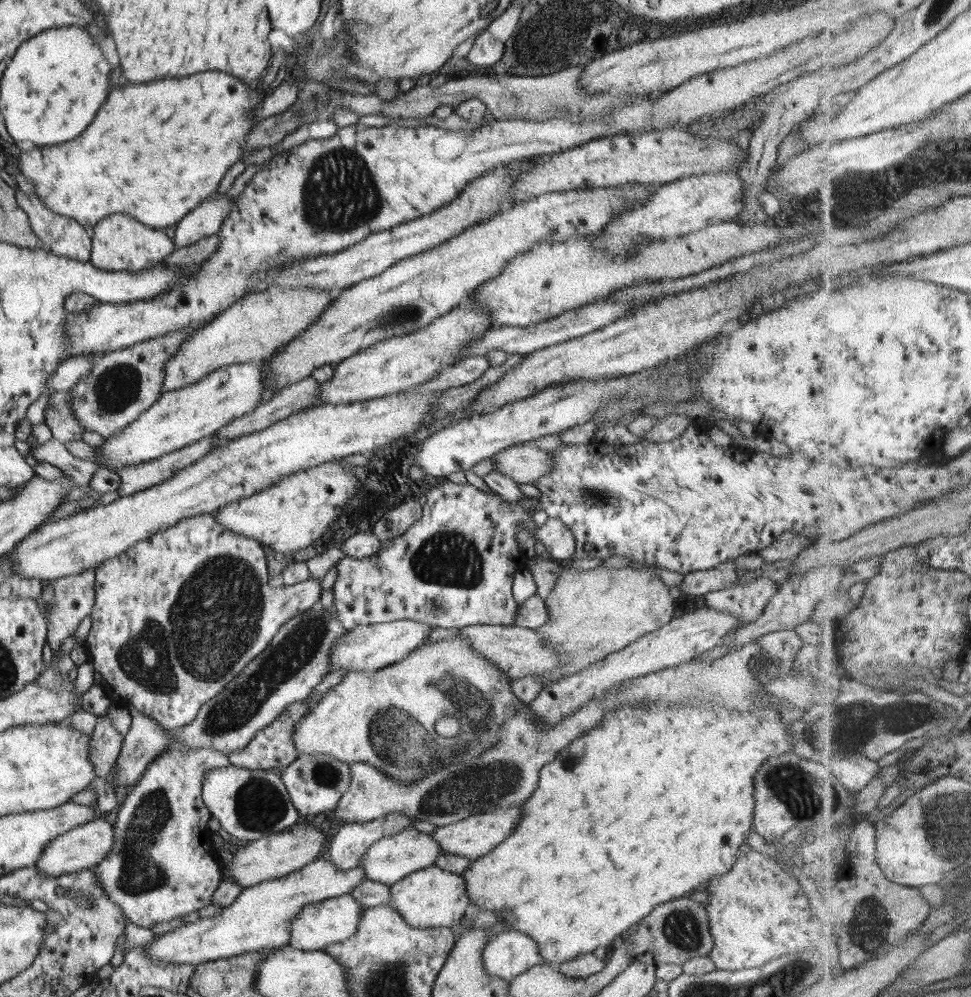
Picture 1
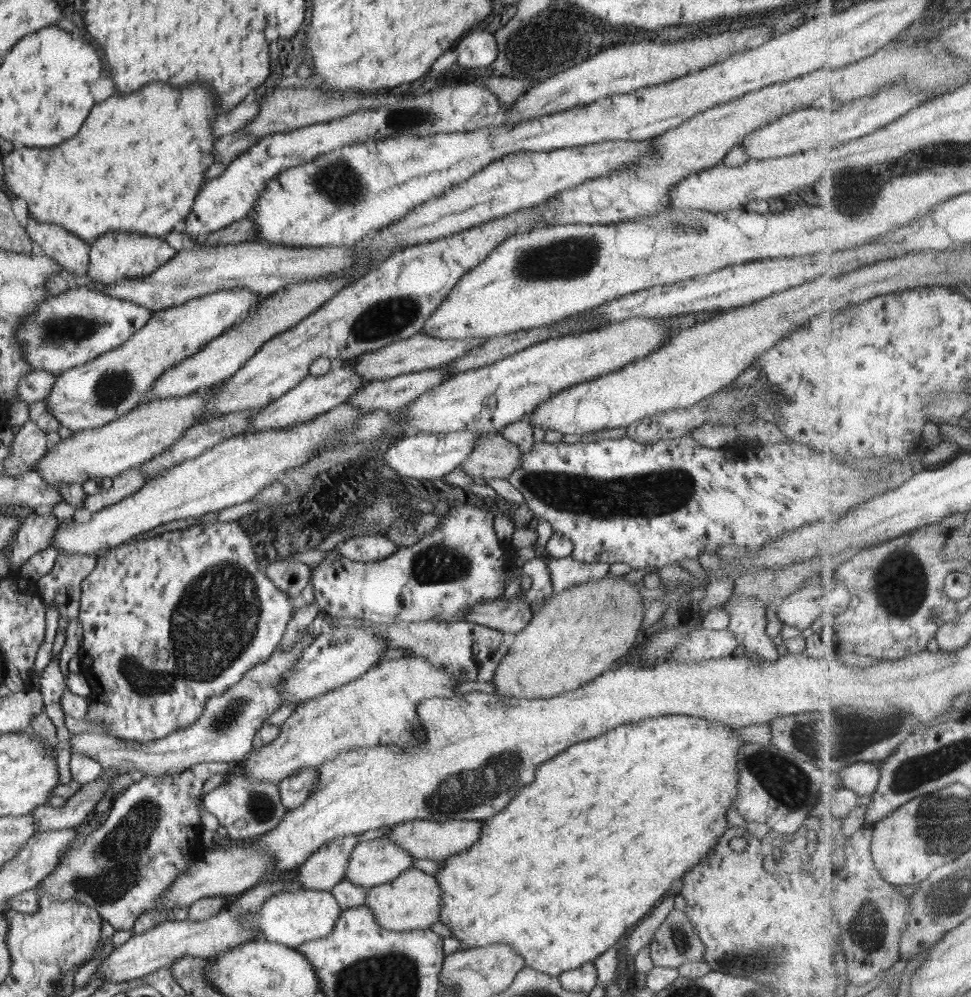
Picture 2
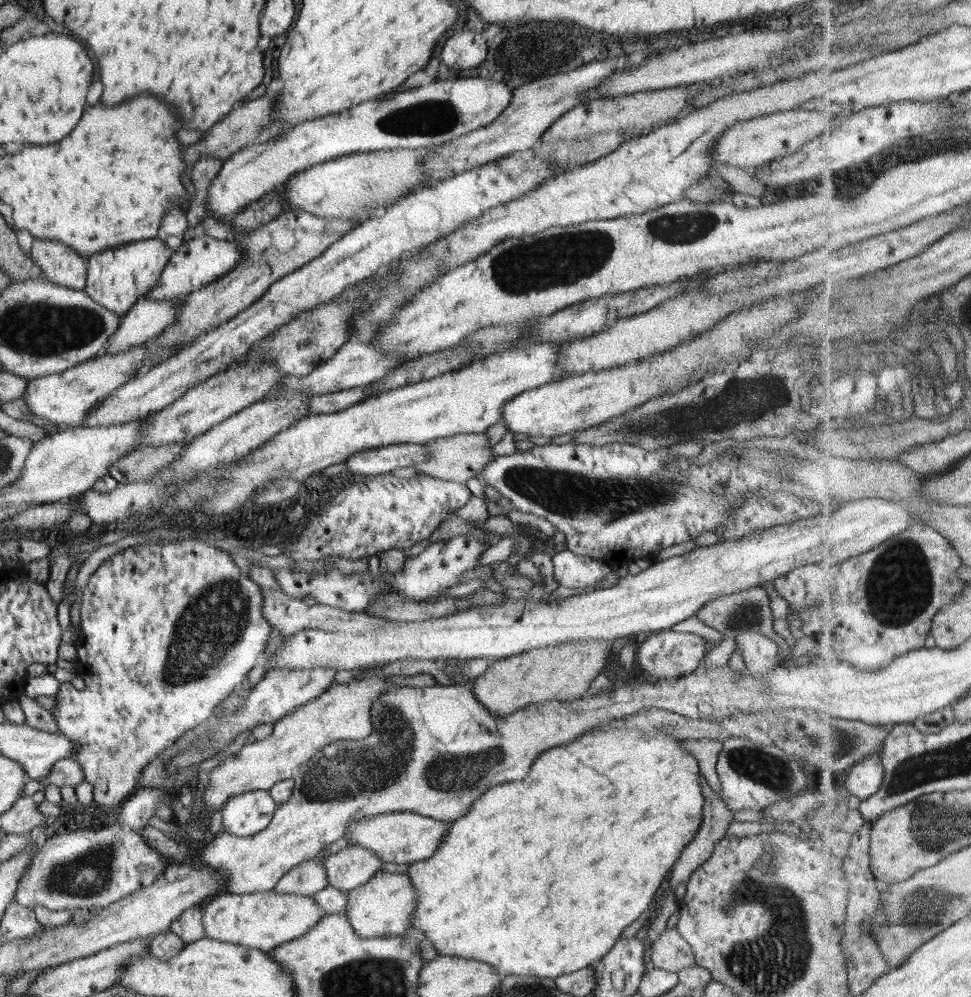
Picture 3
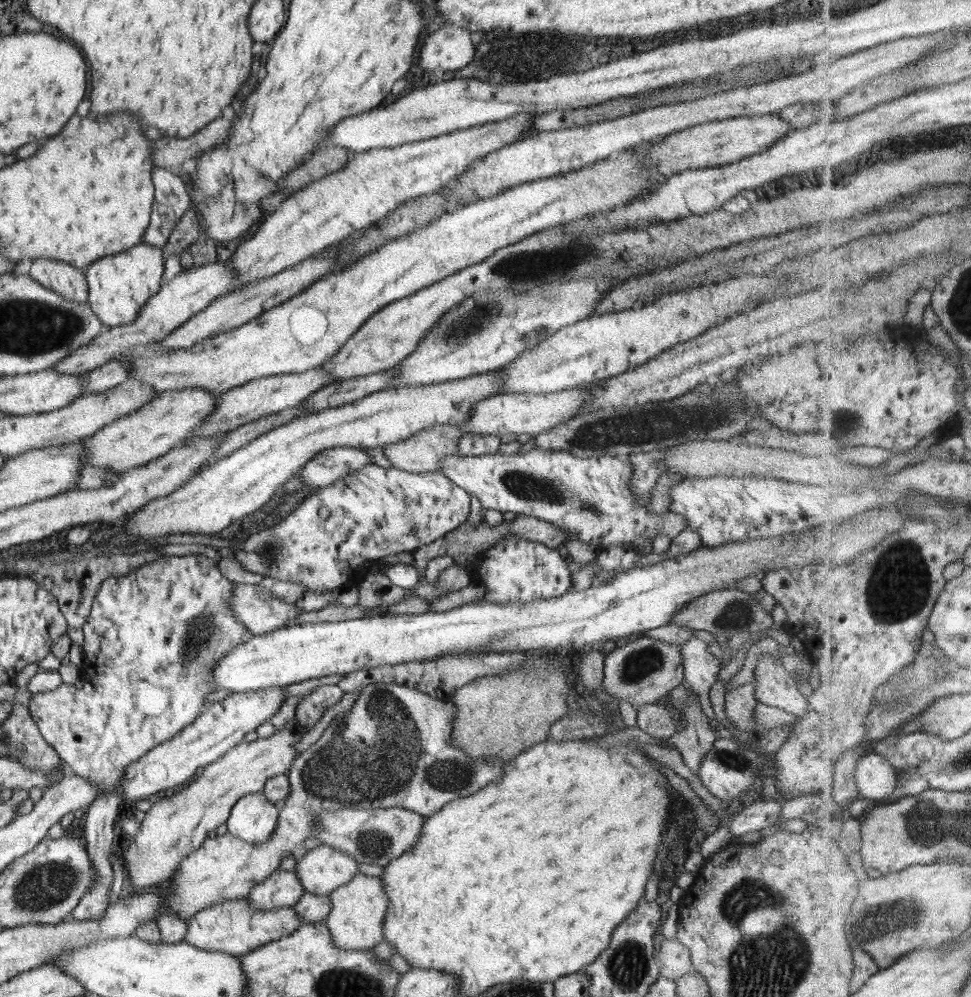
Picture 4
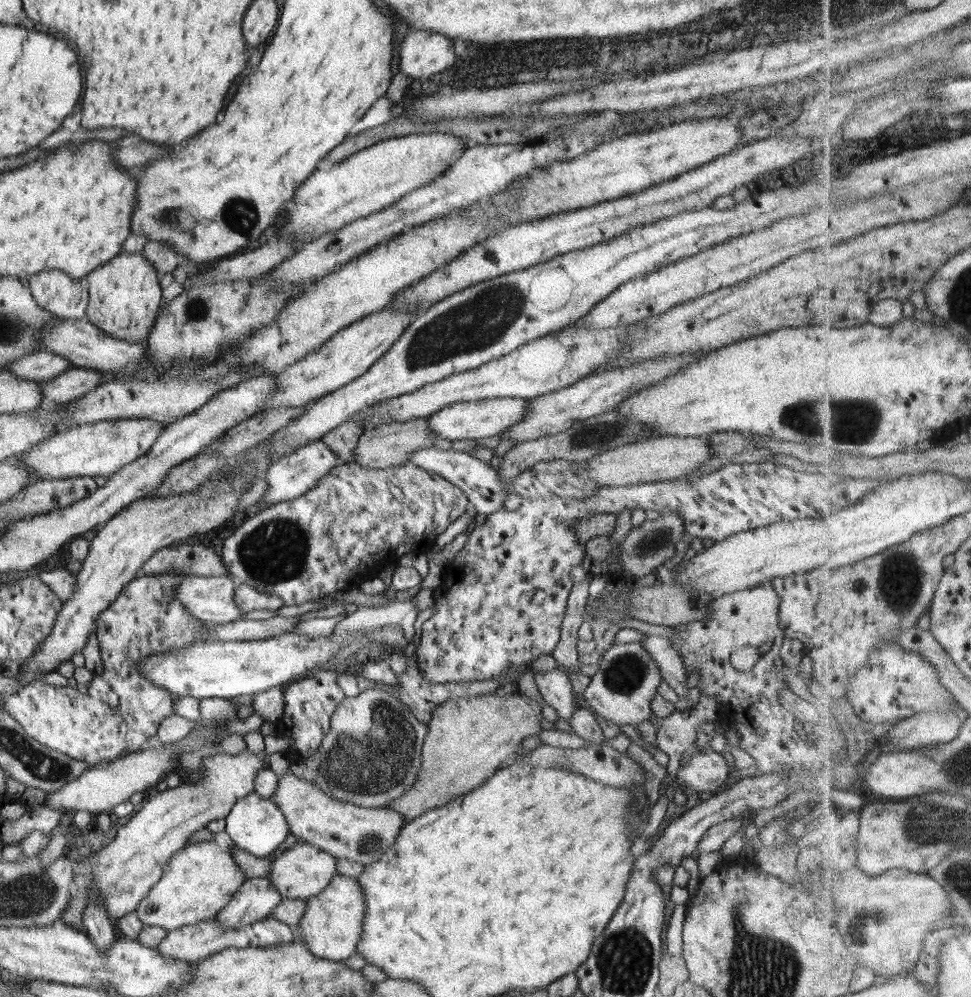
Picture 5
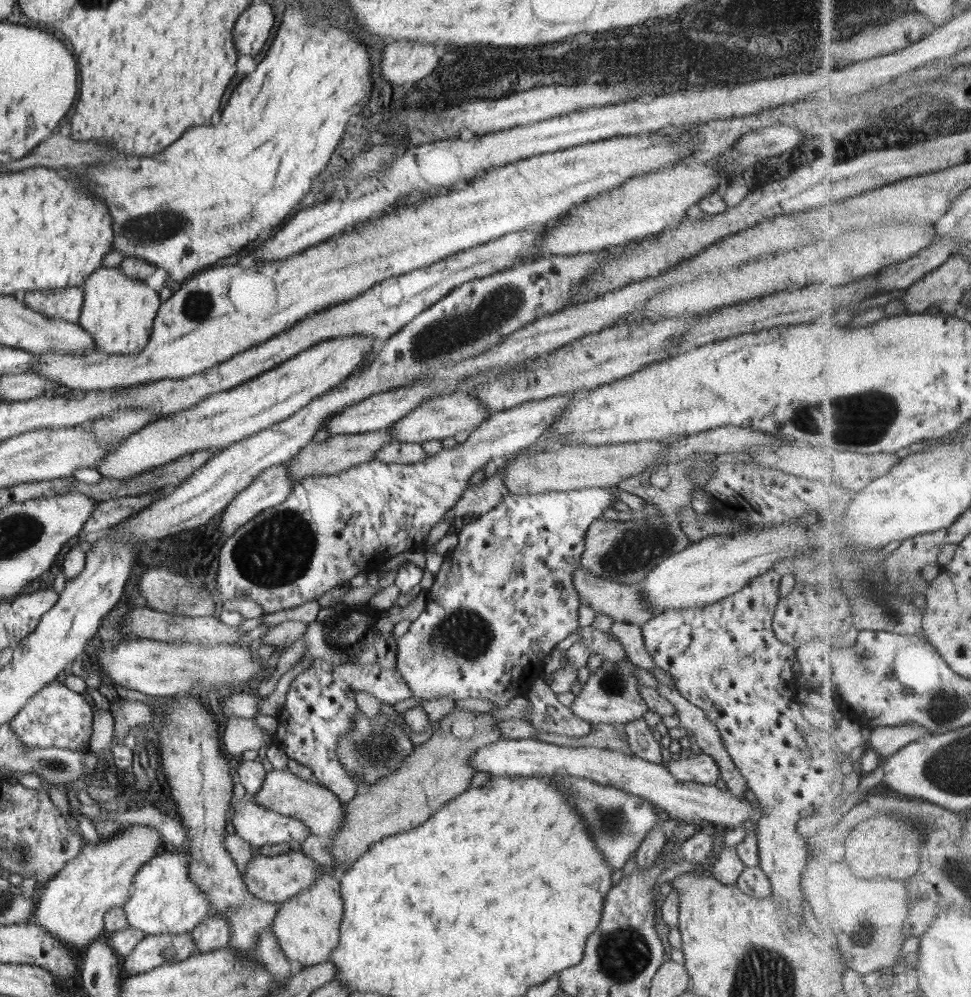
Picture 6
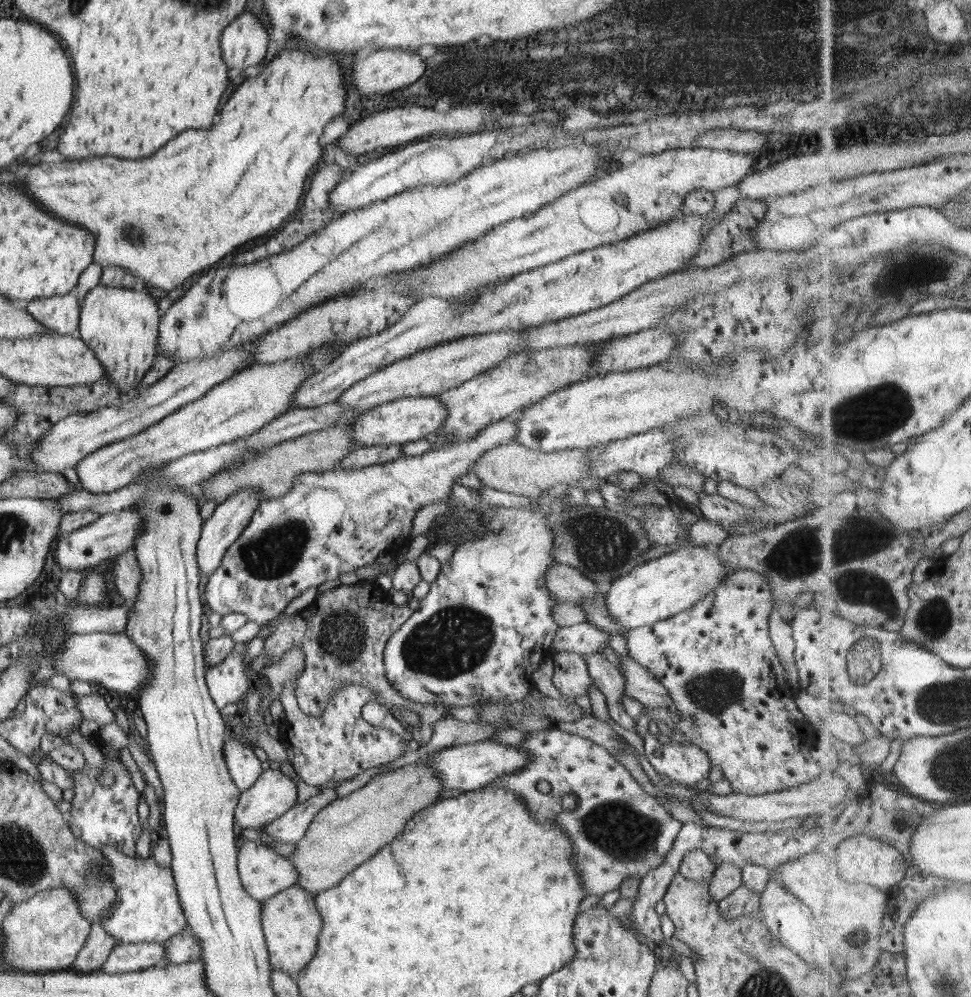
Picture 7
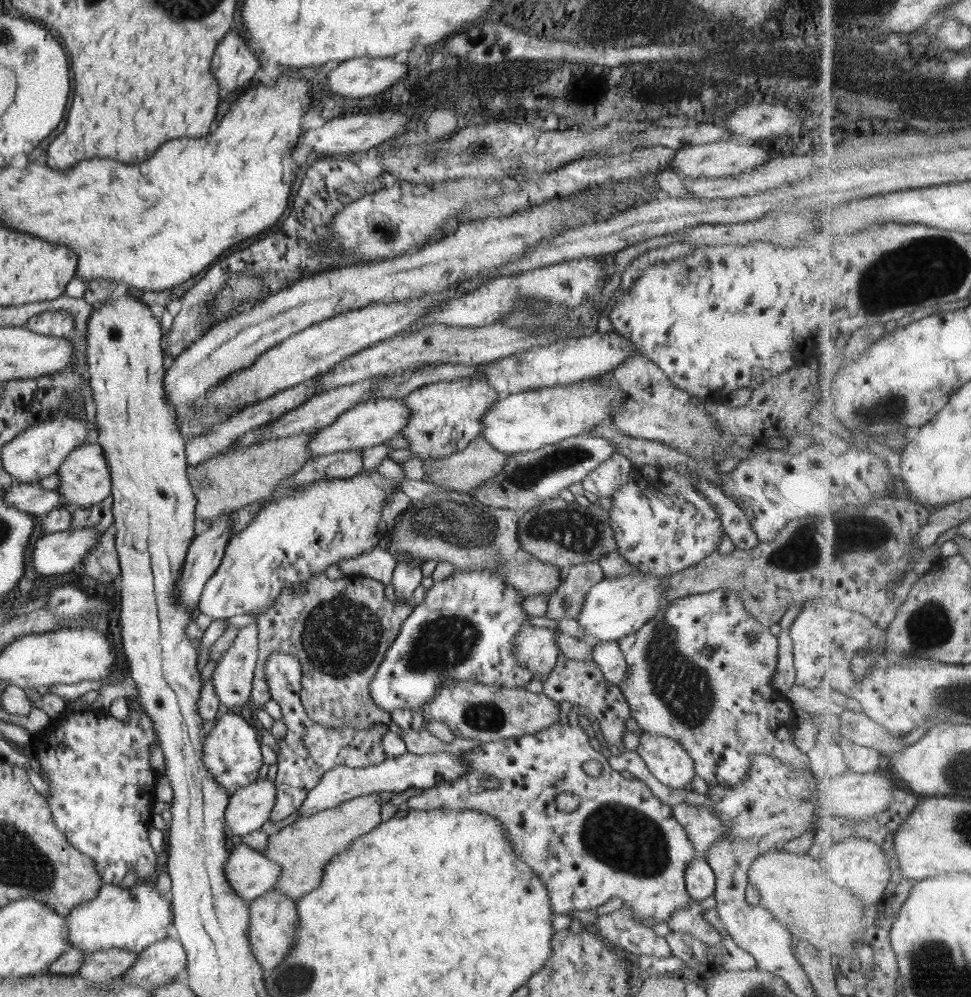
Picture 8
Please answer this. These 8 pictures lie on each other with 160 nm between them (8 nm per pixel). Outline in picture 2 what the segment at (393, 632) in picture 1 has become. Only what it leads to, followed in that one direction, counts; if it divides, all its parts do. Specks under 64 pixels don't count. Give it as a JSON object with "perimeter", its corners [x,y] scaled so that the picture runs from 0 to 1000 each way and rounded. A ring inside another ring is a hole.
{"perimeter":[[[356,627],[335,631],[317,650],[310,654],[303,668],[291,676],[291,686],[289,686],[291,706],[315,704],[371,680],[390,665],[399,648],[401,646],[393,637],[377,628],[367,630]]]}

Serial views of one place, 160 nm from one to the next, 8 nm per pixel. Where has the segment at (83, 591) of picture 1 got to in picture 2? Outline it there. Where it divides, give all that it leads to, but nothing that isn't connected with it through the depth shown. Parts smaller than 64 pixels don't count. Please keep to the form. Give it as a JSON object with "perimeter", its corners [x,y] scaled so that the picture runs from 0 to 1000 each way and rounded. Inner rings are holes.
{"perimeter":[[[62,555],[51,574],[37,583],[38,593],[46,610],[58,608],[61,618],[69,624],[79,620],[84,583],[99,567],[99,557]]]}

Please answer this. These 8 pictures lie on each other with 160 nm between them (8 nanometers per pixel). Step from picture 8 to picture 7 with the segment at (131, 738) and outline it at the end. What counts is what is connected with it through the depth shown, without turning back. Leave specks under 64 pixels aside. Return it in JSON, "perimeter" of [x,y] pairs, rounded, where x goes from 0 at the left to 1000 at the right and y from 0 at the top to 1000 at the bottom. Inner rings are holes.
{"perimeter":[[[101,737],[101,741],[105,744],[105,747],[110,750],[111,753],[106,754],[109,759],[109,765],[105,767],[105,770],[100,770],[89,765],[87,771],[82,775],[73,775],[76,788],[76,800],[74,805],[74,812],[72,813],[72,821],[70,828],[76,837],[76,841],[79,841],[82,845],[91,846],[95,848],[99,853],[102,853],[105,848],[111,848],[112,850],[119,851],[119,854],[128,859],[134,861],[141,860],[139,847],[144,841],[148,827],[144,826],[142,817],[142,807],[145,796],[142,796],[140,788],[136,785],[136,779],[134,775],[130,774],[124,759],[122,759],[123,752],[115,750],[109,744],[104,742]],[[107,771],[114,772],[117,775],[119,784],[114,789],[110,787],[107,789],[101,785],[101,776]]]}

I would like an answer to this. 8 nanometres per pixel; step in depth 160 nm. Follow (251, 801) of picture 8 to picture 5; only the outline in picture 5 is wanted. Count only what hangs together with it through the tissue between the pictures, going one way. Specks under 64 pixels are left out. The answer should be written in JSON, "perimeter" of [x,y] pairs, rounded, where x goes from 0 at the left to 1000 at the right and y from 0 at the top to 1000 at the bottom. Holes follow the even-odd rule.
{"perimeter":[[[298,773],[286,780],[286,791],[278,802],[290,812],[300,836],[348,862],[358,862],[374,869],[391,864],[418,826],[414,816],[406,812],[374,810],[342,801],[340,796],[332,795],[324,786]]]}

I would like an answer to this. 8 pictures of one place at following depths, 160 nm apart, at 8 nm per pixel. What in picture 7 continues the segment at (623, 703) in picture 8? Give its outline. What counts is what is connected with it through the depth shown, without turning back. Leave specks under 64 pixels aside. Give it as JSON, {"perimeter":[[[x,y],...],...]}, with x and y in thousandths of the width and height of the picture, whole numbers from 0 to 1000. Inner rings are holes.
{"perimeter":[[[575,655],[570,659],[570,665],[568,684],[582,700],[606,696],[606,689],[611,686],[611,682],[600,657]]]}

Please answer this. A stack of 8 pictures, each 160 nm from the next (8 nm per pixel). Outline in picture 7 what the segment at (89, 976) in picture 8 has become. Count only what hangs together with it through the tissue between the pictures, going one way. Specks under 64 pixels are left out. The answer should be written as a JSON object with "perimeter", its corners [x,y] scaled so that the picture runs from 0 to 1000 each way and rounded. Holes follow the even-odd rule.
{"perimeter":[[[144,945],[119,948],[101,975],[124,977],[171,967],[172,955],[168,946]]]}

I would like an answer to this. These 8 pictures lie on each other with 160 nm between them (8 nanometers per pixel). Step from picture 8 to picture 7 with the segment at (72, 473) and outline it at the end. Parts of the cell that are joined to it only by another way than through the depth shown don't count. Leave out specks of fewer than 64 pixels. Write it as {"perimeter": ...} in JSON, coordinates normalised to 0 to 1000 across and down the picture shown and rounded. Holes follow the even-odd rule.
{"perimeter":[[[310,357],[278,366],[260,366],[252,370],[137,439],[109,446],[87,458],[77,469],[84,485],[82,489],[97,495],[112,494],[136,485],[143,475],[151,473],[153,469],[172,466],[187,457],[214,452],[257,437],[299,412],[305,392],[313,382],[327,373],[317,365],[317,359]]]}

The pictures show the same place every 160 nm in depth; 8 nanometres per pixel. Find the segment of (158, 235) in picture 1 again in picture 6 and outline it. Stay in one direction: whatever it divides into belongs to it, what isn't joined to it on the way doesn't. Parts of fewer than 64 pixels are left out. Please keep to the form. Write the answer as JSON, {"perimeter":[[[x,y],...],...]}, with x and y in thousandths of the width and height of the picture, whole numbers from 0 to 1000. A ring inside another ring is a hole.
{"perimeter":[[[101,268],[85,285],[87,303],[82,313],[81,327],[97,339],[99,352],[130,357],[148,351],[154,343],[158,322],[165,310],[164,293],[159,292],[150,282],[130,277],[122,268]]]}

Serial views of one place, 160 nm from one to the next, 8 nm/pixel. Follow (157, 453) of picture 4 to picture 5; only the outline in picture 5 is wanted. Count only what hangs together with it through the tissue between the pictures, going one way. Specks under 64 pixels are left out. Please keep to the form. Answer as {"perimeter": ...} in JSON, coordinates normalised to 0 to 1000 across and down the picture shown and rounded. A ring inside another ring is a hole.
{"perimeter":[[[154,420],[106,421],[74,426],[59,432],[25,456],[16,457],[16,461],[25,463],[39,481],[77,477],[106,477],[111,480],[126,468],[149,457],[172,426]]]}

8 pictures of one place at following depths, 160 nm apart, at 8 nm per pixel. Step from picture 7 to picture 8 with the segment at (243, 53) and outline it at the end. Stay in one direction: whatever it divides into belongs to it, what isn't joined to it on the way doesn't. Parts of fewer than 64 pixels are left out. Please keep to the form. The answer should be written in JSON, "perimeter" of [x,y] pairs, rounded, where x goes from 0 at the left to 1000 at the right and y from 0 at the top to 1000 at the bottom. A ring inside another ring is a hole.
{"perimeter":[[[235,32],[229,42],[222,46],[218,60],[218,74],[222,76],[227,88],[239,92],[249,86],[255,86],[260,78],[264,79],[264,70],[268,68],[266,56],[253,40],[243,32]]]}

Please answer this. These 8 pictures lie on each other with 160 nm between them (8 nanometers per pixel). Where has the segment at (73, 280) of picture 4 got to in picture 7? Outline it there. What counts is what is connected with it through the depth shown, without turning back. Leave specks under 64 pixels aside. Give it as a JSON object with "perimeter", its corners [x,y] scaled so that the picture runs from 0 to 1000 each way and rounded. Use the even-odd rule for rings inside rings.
{"perimeter":[[[71,294],[36,299],[29,304],[28,312],[39,325],[49,329],[49,333],[75,336],[81,329],[83,309],[80,300]]]}

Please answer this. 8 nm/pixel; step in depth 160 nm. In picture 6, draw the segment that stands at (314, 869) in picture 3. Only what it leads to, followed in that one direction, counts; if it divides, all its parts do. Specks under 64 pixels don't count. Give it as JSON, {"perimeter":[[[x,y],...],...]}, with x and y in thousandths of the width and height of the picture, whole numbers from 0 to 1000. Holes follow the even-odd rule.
{"perimeter":[[[214,918],[202,932],[196,935],[203,951],[202,956],[235,949],[235,925],[231,922],[229,918]]]}

